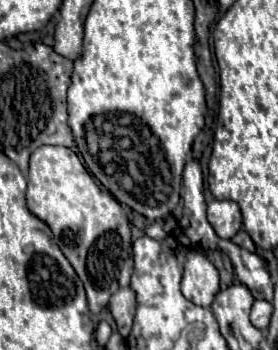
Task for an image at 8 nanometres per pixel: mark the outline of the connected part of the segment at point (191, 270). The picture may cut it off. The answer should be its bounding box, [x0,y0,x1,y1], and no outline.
[181,250,219,308]

